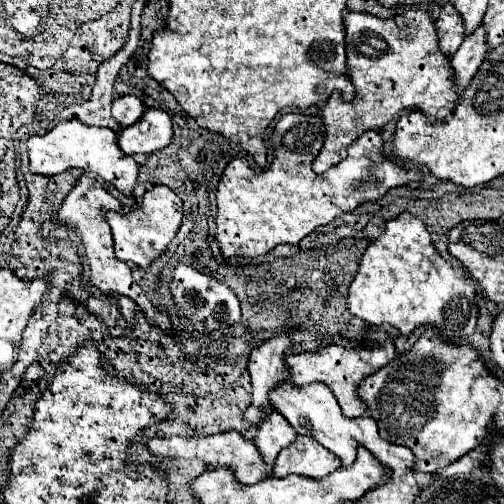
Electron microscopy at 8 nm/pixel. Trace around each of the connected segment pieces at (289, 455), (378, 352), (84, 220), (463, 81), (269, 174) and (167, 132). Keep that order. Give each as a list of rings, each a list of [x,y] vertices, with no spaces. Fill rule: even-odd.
[[[297,435],[295,443],[285,447],[277,455],[273,477],[287,477],[295,473],[295,475],[321,479],[339,467],[341,467],[341,459],[337,455],[321,447],[315,439]]]
[[[383,339],[373,349],[369,349],[369,347],[347,349],[347,347],[337,347],[337,345],[325,345],[317,351],[305,351],[305,353],[299,353],[299,355],[289,355],[287,365],[291,369],[295,385],[309,385],[313,381],[323,381],[325,385],[329,385],[331,391],[335,393],[339,405],[341,405],[343,415],[353,419],[353,417],[361,417],[361,415],[367,413],[367,407],[357,393],[359,383],[363,379],[367,379],[371,373],[385,367],[393,357],[395,357],[395,341],[393,339]],[[371,361],[373,361],[373,369],[371,369]]]
[[[83,175],[79,179],[79,183],[71,189],[71,193],[65,197],[61,209],[59,209],[59,219],[65,221],[65,223],[71,223],[77,231],[77,235],[83,239],[83,247],[85,247],[85,255],[89,257],[91,261],[91,285],[99,287],[105,295],[109,297],[117,297],[117,295],[125,295],[129,297],[131,301],[135,301],[139,305],[139,309],[145,313],[145,317],[157,325],[159,329],[163,329],[167,335],[177,335],[175,327],[171,325],[171,319],[165,311],[157,309],[145,295],[145,291],[135,283],[133,275],[131,275],[131,269],[127,263],[119,261],[115,257],[115,251],[113,251],[113,235],[111,235],[111,229],[109,229],[109,223],[105,219],[107,211],[117,211],[117,213],[123,213],[123,205],[109,193],[105,191],[105,187],[101,183],[97,183],[93,177],[87,177]]]
[[[477,27],[473,35],[467,35],[453,55],[453,73],[457,79],[457,93],[461,95],[473,75],[477,73],[479,65],[483,63],[489,51],[489,43],[485,43],[485,27]]]
[[[289,113],[283,115],[271,135],[273,147],[277,147],[275,157],[269,167],[257,171],[249,165],[245,157],[235,157],[231,163],[225,167],[219,187],[217,187],[217,243],[223,251],[223,257],[231,255],[265,255],[271,249],[275,249],[281,243],[299,243],[305,235],[313,233],[317,227],[327,225],[335,217],[343,213],[351,213],[355,207],[361,203],[373,203],[381,199],[389,189],[407,185],[409,181],[421,181],[421,171],[415,167],[401,167],[393,161],[389,161],[383,153],[383,139],[379,131],[369,131],[365,133],[365,159],[351,159],[355,163],[349,163],[349,173],[345,171],[343,175],[337,175],[335,169],[325,171],[325,175],[317,175],[311,169],[311,163],[319,155],[321,147],[325,141],[325,127],[323,119],[319,115],[307,115],[307,113]]]
[[[147,109],[143,117],[119,133],[119,147],[127,155],[149,155],[171,143],[171,117],[163,109]]]

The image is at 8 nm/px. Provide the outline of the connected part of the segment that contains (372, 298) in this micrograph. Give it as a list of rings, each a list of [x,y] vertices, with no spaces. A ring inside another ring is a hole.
[[[405,211],[397,219],[387,221],[385,231],[363,253],[357,275],[349,287],[349,311],[351,315],[367,321],[369,325],[393,325],[403,335],[413,333],[421,325],[433,325],[441,329],[447,341],[465,341],[473,335],[477,323],[475,283],[463,267],[453,267],[439,255],[439,251],[433,247],[425,223]]]

